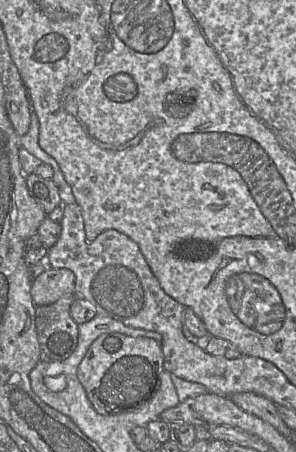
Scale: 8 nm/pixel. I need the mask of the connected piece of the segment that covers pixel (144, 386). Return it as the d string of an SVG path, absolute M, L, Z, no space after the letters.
M117 332L99 336L88 348L77 369L77 377L96 412L101 415L133 411L152 399L164 371L161 342Z

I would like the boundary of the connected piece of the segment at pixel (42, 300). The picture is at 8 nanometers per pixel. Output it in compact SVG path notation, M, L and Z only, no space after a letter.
M49 269L35 277L31 284L31 297L36 306L52 304L64 296L71 296L75 289L75 275L68 269Z

